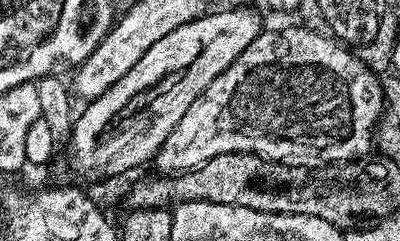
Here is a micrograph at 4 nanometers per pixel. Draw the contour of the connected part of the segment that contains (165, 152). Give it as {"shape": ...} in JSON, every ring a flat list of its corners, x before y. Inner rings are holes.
{"shape":[[298,25,284,30,264,29,253,44,193,100,153,158,160,173,180,174,207,163,213,156,237,153,302,165,354,161,370,153,373,131,383,113,382,81,376,71,370,70,336,39]]}

